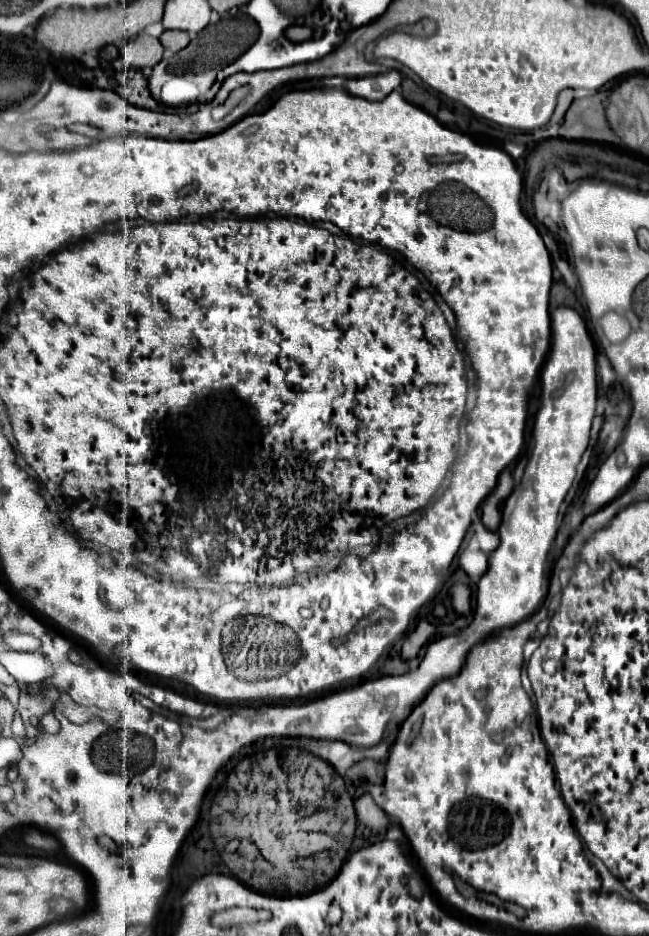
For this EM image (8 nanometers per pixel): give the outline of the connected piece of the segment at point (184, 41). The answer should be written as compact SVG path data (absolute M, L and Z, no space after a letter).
M164 31L160 37L160 43L170 49L172 53L182 51L182 47L186 47L190 43L190 37L184 31Z

